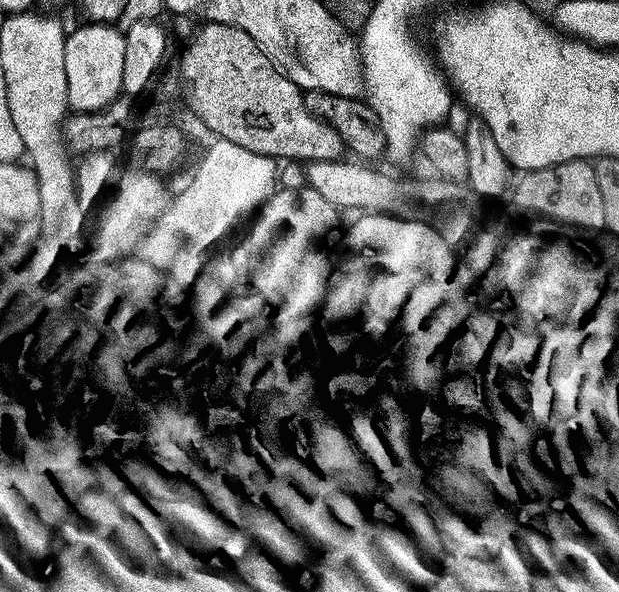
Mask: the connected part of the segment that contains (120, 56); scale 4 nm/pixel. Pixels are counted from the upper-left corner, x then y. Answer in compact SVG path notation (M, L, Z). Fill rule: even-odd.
M83 23L64 38L66 95L69 110L97 113L121 96L122 66L126 60L126 36L112 23Z

